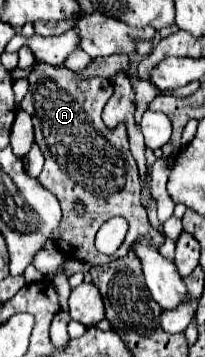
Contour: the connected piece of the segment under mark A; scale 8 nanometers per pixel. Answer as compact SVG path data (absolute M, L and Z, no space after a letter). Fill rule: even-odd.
M37 63L29 75L29 91L21 101L21 109L25 107L33 119L35 143L45 157L45 167L37 181L59 199L63 211L61 223L53 231L51 239L67 259L89 261L91 265L111 263L117 257L123 257L121 253L127 253L139 237L159 235L147 221L147 213L141 203L141 181L125 179L127 175L139 177L135 159L129 153L127 129L123 123L117 123L115 129L107 129L101 119L103 107L111 95L113 85L109 79L95 77L89 81L79 81L77 75L65 67ZM77 201L85 207L83 215L75 213ZM115 215L129 221L129 233L119 251L113 255L103 255L95 249L95 233Z

